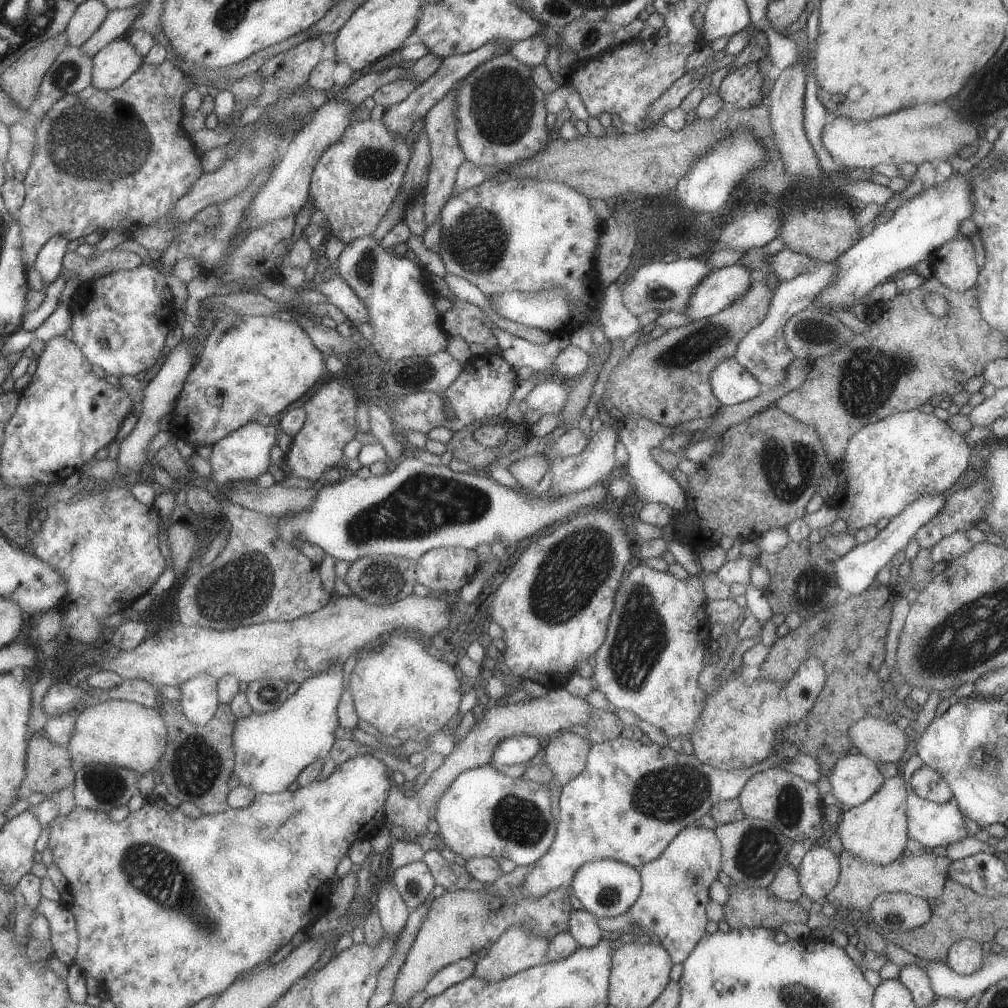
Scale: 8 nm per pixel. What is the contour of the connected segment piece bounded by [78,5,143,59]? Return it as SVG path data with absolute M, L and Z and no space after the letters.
M142 6L111 9L99 25L99 28L78 48L82 50L87 58L91 59L106 44L109 44L112 40L119 39L121 36L125 36L129 32L131 21L141 10Z

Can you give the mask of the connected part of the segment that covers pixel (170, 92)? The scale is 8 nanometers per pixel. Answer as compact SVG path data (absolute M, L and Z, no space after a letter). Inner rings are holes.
M170 57L158 65L142 62L118 87L100 91L89 85L51 105L33 128L36 151L24 173L25 204L17 214L24 234L25 265L34 268L40 248L56 234L65 235L69 242L93 231L105 234L111 228L125 230L139 224L162 231L176 228L170 217L173 207L202 175L200 153L180 124L182 96L193 84Z

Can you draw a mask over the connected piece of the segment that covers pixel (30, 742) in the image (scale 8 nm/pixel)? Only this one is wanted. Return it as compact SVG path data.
M41 730L27 737L26 775L21 786L24 793L39 792L46 794L46 798L56 798L57 792L64 786L74 785L76 772L77 768L73 768L69 747L52 743Z

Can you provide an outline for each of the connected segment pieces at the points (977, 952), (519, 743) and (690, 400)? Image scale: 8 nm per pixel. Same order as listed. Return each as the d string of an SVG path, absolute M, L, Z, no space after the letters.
M961 939L954 942L947 951L945 964L961 975L979 970L986 961L987 955L981 944L974 940Z
M526 734L502 738L492 750L493 766L511 766L511 764L527 762L535 757L543 742L538 737Z
M755 276L749 286L729 306L714 315L689 321L689 324L681 327L670 328L644 345L637 344L629 356L621 358L610 372L601 400L595 406L591 405L590 411L598 412L598 408L602 407L619 422L625 415L637 413L662 427L673 427L685 421L715 414L721 404L712 393L709 384L710 372L722 360L733 357L741 339L767 316L773 292L765 278L766 276Z

